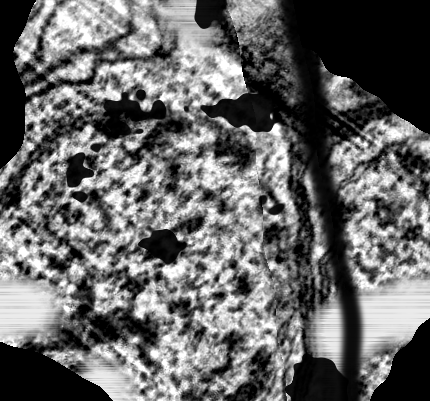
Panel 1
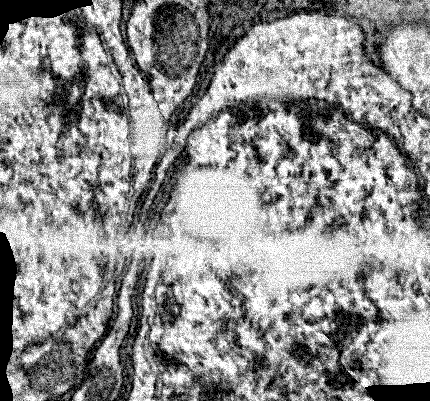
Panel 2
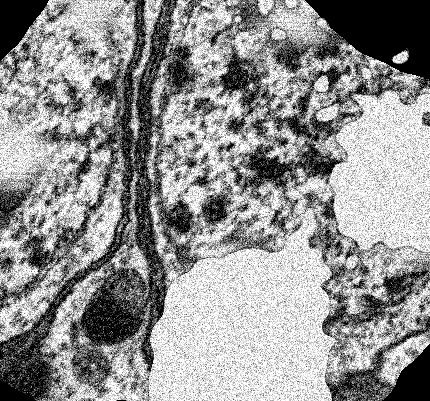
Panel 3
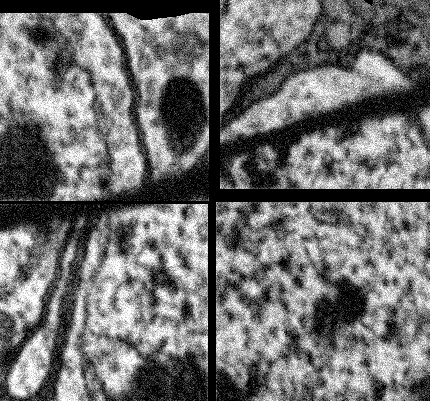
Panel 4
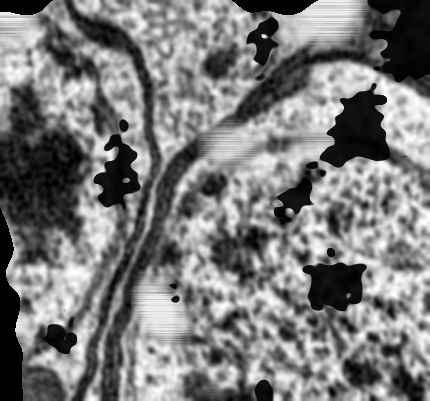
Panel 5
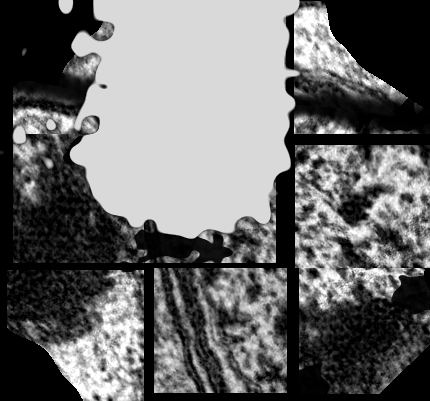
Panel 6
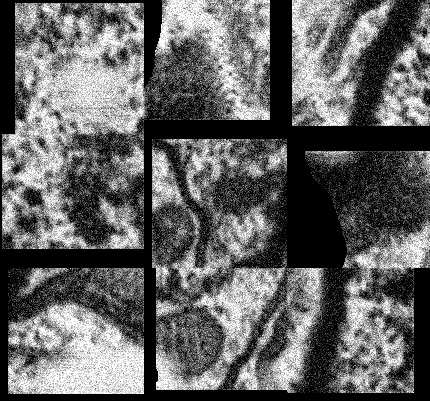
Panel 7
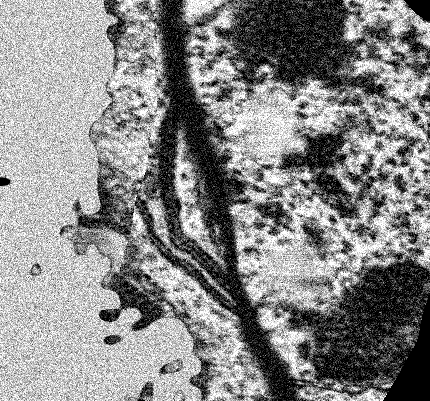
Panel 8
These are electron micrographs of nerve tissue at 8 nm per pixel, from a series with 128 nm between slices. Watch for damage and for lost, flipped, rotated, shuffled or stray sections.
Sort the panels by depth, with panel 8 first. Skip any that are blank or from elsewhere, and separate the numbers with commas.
8, 7, 6, 5, 4, 3, 2, 1

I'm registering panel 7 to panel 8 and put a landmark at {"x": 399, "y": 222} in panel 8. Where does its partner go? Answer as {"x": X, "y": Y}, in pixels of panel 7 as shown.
{"x": 375, "y": 384}

